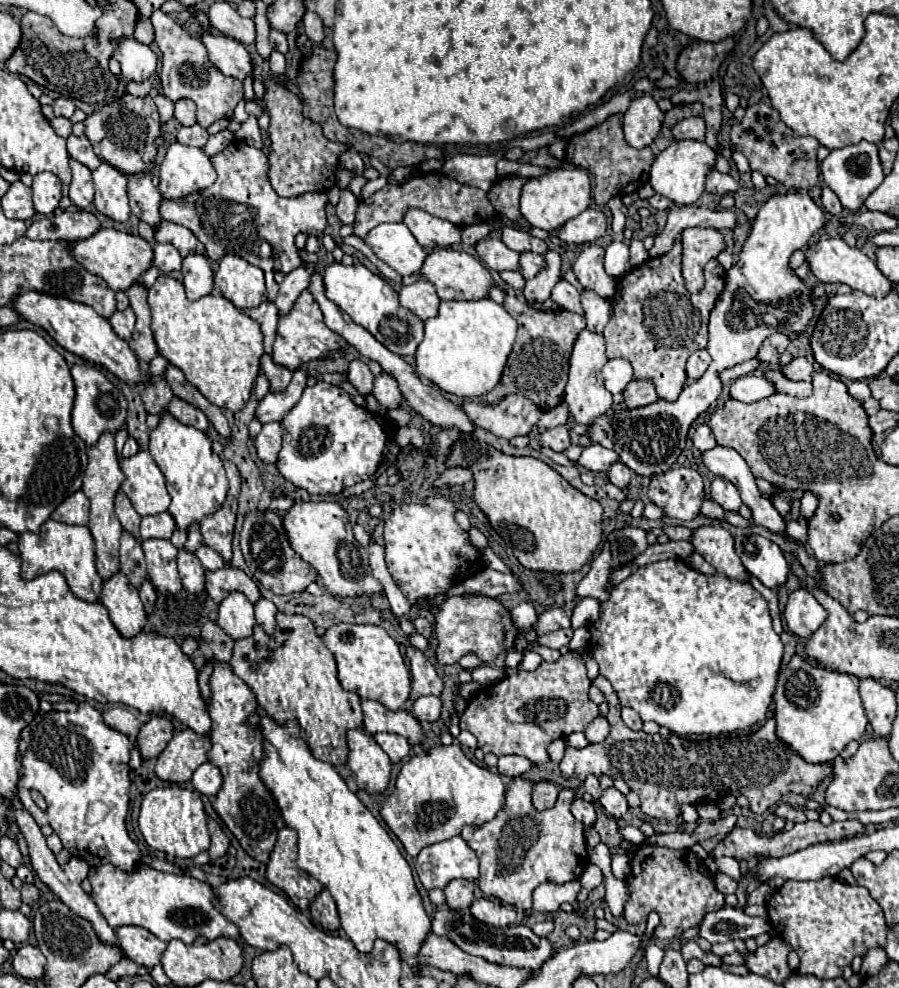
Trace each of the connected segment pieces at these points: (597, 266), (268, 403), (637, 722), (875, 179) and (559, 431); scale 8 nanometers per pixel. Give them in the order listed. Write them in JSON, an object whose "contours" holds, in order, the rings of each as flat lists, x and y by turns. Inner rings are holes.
{"contours":[[[601,246,585,248,575,260,573,272,583,288,591,288,601,298,611,300,615,296,615,280,603,270,603,254]],[[295,370,289,386,283,392,269,392,257,406,257,420,261,424,283,420,283,416,299,402,305,388,307,374,303,370]],[[621,708,621,716,623,716,623,722,625,722,631,730,641,730,641,726,643,726,641,716,639,716,633,708]],[[859,142,845,148,835,148,821,162,821,174,825,184,839,196,843,208,857,212,863,206,865,198,883,182,883,170,877,156,877,146,871,142]],[[557,426,541,434,541,446,549,446,555,452,563,452,569,446,569,430,567,426]]]}

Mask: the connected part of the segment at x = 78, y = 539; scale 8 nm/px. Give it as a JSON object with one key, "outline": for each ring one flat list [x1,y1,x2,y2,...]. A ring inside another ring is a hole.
{"outline":[[47,520,41,526,39,534,33,532,23,532,19,534,19,556,21,556,21,576,25,580,35,578,37,574,45,574,51,570,59,570,65,574,69,588,75,592,75,596,97,602,101,596,101,576,97,574,95,568,95,542,87,526,71,526,55,520]]}

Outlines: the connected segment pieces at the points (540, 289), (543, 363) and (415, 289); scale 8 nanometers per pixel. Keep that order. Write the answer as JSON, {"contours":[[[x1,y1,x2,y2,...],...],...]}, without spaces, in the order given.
{"contours":[[[547,250,545,252,545,268,525,284,525,298,545,302,553,290,553,286,561,280,561,254,559,250]],[[513,292,505,296,503,306,519,324,517,340,513,344,513,352,509,354,501,382,491,392,483,394,479,400,483,404,497,404,501,398,509,394,521,394,533,400,541,410,551,410,563,400,569,356,577,334,585,328,585,318,583,314,575,314,569,310,535,310,527,302,519,300]],[[415,282,411,286,401,288,399,302,403,308,417,314,421,320,427,320,427,318,437,316,437,308,439,308,441,300,437,298,433,284]]]}

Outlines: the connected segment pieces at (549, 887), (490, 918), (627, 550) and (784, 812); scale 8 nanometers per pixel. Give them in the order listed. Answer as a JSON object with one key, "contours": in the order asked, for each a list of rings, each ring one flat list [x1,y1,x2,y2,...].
{"contours":[[[577,880,567,884,539,884,533,892,533,908,539,912,555,912,561,908,561,904,571,902,577,904,577,892,581,884]],[[481,898,471,904,471,914,489,926,509,926,517,922,517,914,511,908,505,908,499,899]],[[625,526,625,528,609,534,607,540,603,542,599,556,593,560,591,570,577,584,577,594,581,598,593,596,593,586,607,586,609,584,609,572,613,568,619,568,621,564,633,560,645,548,647,548,647,536,645,536,645,530,641,530,641,528]],[[779,804,779,806,775,808,775,816,783,818,783,820,791,820,791,822,801,822,801,820,805,820,803,814,797,816,797,812,793,812,793,806,791,806,791,804]]]}

